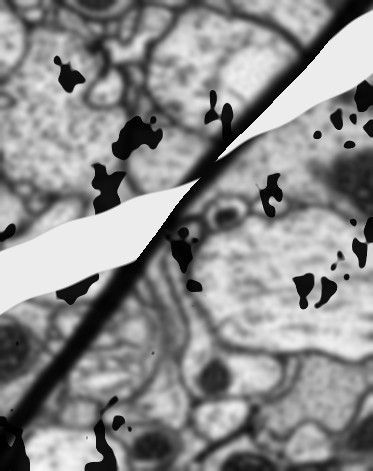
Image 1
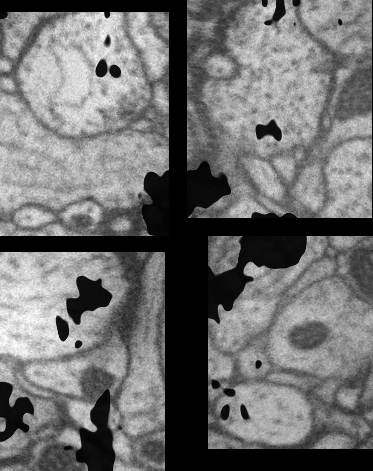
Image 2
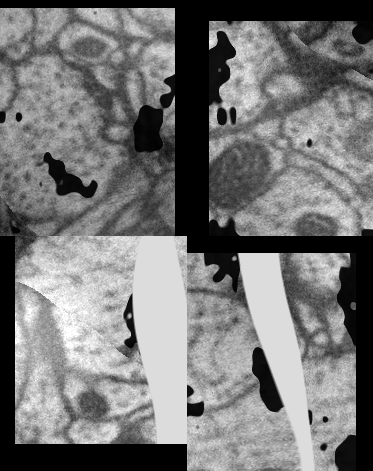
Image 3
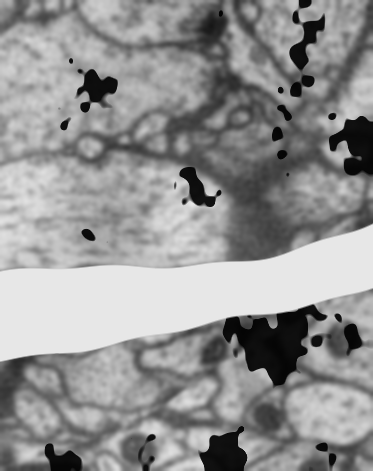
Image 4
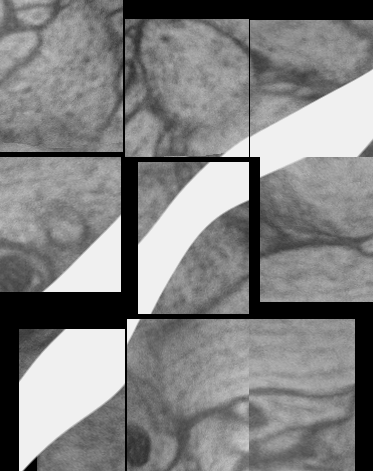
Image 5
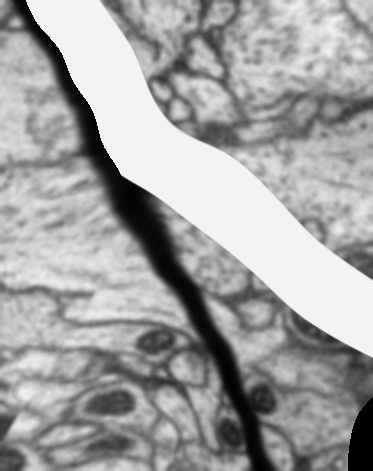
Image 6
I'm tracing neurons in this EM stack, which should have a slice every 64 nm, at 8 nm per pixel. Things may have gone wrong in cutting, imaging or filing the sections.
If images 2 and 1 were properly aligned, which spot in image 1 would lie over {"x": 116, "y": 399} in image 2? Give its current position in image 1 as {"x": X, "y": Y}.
{"x": 188, "y": 402}

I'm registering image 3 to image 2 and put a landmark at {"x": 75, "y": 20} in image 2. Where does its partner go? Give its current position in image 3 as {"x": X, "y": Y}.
{"x": 198, "y": 301}

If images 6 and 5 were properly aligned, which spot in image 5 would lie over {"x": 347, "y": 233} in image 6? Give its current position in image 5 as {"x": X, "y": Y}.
{"x": 25, "y": 232}

